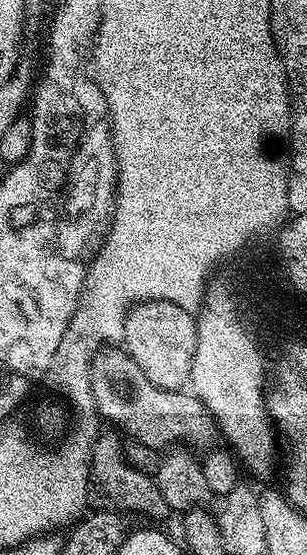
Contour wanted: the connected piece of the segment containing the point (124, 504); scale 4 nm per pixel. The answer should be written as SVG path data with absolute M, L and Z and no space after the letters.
M112 429L95 436L91 444L89 485L86 490L87 506L97 511L127 513L135 510L152 519L171 516L170 506L160 493L157 480L127 462L123 438Z

